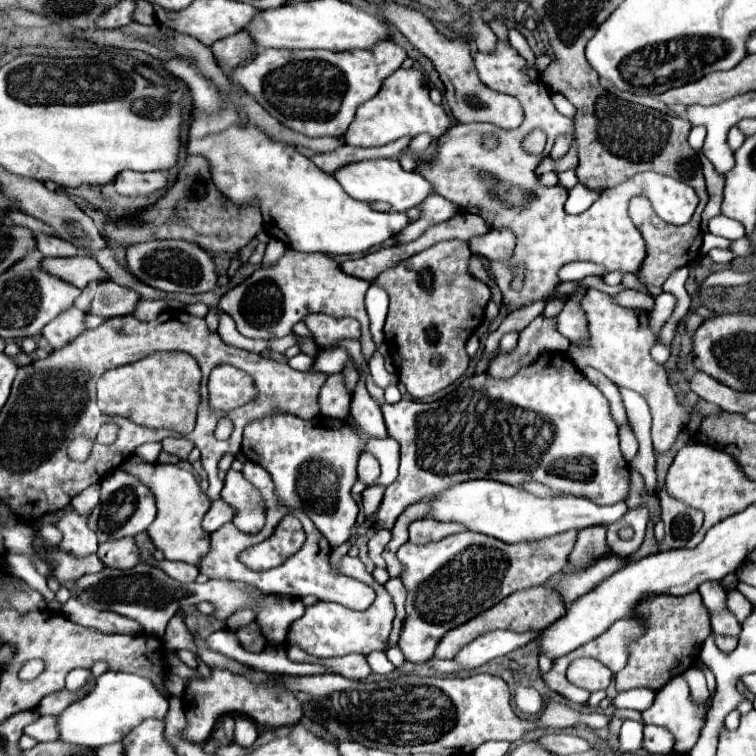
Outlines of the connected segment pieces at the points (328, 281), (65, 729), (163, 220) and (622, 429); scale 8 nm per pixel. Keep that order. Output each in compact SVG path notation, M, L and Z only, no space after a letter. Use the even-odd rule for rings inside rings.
M286 250L282 260L272 268L256 268L256 272L242 284L228 292L228 314L234 318L236 328L246 338L282 338L292 334L292 326L310 312L326 312L330 316L352 316L362 324L362 354L370 360L374 342L368 330L368 316L364 310L364 294L368 282L348 276L326 254Z
M104 672L96 680L96 686L90 690L90 694L70 704L56 716L56 728L62 742L86 748L100 748L120 742L142 720L164 718L166 712L168 700L152 686L150 680L126 672Z
M188 156L176 182L166 190L162 198L122 218L106 218L102 236L116 246L130 246L148 240L186 240L212 252L238 252L260 230L260 210L256 206L234 206L212 184L208 162L202 156Z
M626 424L626 426L618 426L618 438L620 438L620 450L624 454L624 458L630 462L638 450L638 442L636 442L636 436L632 432L632 428Z

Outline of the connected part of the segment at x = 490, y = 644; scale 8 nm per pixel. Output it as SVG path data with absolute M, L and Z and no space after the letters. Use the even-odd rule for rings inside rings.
M492 630L490 634L482 634L482 638L476 638L474 642L466 644L456 660L466 666L466 670L474 670L492 658L504 656L516 648L526 646L528 642L534 640L538 632L528 630L528 632L514 632L514 630Z

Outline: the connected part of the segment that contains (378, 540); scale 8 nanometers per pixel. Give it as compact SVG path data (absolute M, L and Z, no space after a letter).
M378 532L378 534L374 534L374 536L370 538L370 542L368 542L370 560L372 560L378 568L386 568L386 562L384 562L384 558L382 558L382 552L384 552L384 548L388 546L390 538L392 538L390 532Z

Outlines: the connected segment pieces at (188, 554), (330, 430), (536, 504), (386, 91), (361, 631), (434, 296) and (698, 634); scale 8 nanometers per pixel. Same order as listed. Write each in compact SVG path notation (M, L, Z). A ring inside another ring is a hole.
M146 462L122 464L120 470L138 478L146 488L150 488L150 492L156 498L158 514L156 514L156 520L146 530L154 546L166 556L166 560L182 560L182 562L196 564L208 552L208 544L210 544L210 536L200 526L202 516L210 508L210 502L202 494L202 488L196 476L174 464L160 464L160 462L158 464L146 464Z
M358 380L350 406L348 420L332 420L316 416L302 420L290 414L276 414L248 424L242 454L260 464L274 480L280 504L300 508L324 534L330 546L340 546L350 538L356 524L358 506L350 496L356 482L356 462L370 438L388 438L380 406L372 400L366 384Z
M468 480L456 484L430 500L432 518L442 522L462 522L468 530L494 536L506 544L542 540L566 530L584 530L590 526L610 526L620 520L628 508L624 502L612 506L598 506L588 498L536 498L518 486L494 482L494 480Z
M398 68L392 76L388 76L380 88L380 92L358 106L356 116L344 134L344 142L350 146L384 146L402 136L418 136L422 132L430 134L438 140L446 130L450 130L456 120L450 120L440 104L434 104L428 96L428 86L424 82L424 74L416 68L404 70Z
M344 556L339 570L342 574L366 582L368 586L374 588L376 600L372 602L372 606L362 612L356 612L356 610L344 608L342 604L316 602L314 606L308 606L306 614L290 626L288 640L292 640L296 646L302 646L302 650L306 652L318 652L318 658L344 656L350 652L368 656L374 650L384 650L388 634L392 630L392 620L394 620L394 602L390 594L384 590L384 586L374 582L374 578L364 570L364 564L360 562L360 558Z
M444 240L398 262L370 282L384 288L390 296L384 326L386 344L394 356L400 380L416 400L454 384L468 368L464 344L470 332L480 326L490 300L490 288L470 274L470 256L466 242Z
M692 592L684 596L648 596L638 604L636 616L646 622L646 634L630 646L628 664L616 674L616 688L630 690L646 686L658 692L670 678L684 674L696 662L702 642L712 634L708 612L700 602L700 594Z

